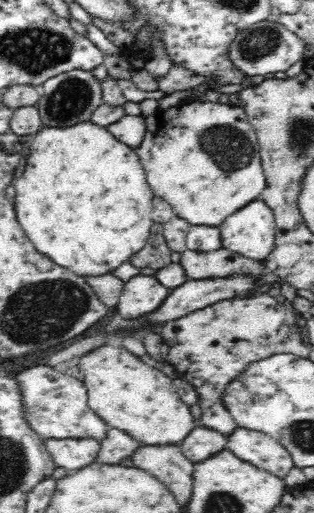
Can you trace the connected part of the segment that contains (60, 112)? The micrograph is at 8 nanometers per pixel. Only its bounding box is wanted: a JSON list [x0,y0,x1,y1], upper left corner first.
[36,71,102,129]

